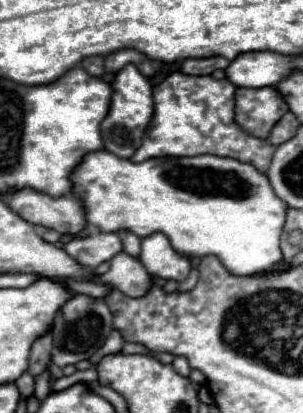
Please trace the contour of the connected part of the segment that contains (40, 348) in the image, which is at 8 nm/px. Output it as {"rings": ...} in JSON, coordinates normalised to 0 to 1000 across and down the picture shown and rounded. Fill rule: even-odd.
{"rings":[[[168,804],[129,814],[129,818],[109,828],[89,901],[96,901],[102,910],[122,910],[122,906],[135,906],[162,881],[168,881]]]}

